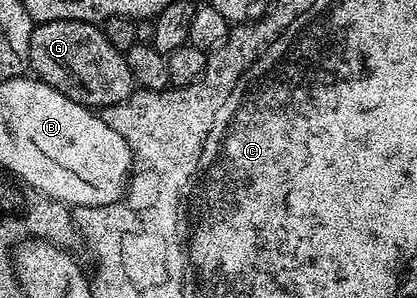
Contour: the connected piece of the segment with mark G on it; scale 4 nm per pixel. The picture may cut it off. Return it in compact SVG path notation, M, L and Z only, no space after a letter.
M87 20L37 23L30 34L28 66L35 79L54 86L54 90L66 94L66 98L93 110L113 108L134 91L125 53L112 46L103 31Z

